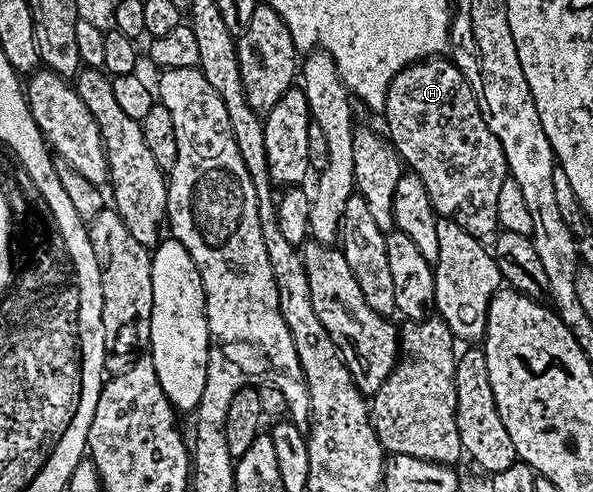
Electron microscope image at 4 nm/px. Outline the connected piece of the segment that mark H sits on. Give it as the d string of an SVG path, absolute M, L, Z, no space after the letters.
M444 56L423 58L420 62L410 63L402 72L398 72L398 76L394 76L394 80L386 92L386 104L382 111L384 122L388 125L388 132L386 131L386 134L392 145L396 147L397 153L403 159L403 165L411 173L417 174L422 180L422 184L426 184L426 192L430 196L432 207L435 208L437 215L441 218L454 220L454 224L466 228L466 232L470 232L470 236L474 236L474 240L478 240L484 246L492 248L496 244L497 235L502 230L498 220L498 192L502 189L504 179L509 177L506 156L502 152L502 144L498 144L498 136L494 136L494 132L490 132L490 128L486 128L486 120L482 120L476 94L472 91L472 85L466 80L463 69L457 63L455 66L454 63L447 62L446 59L447 57Z

